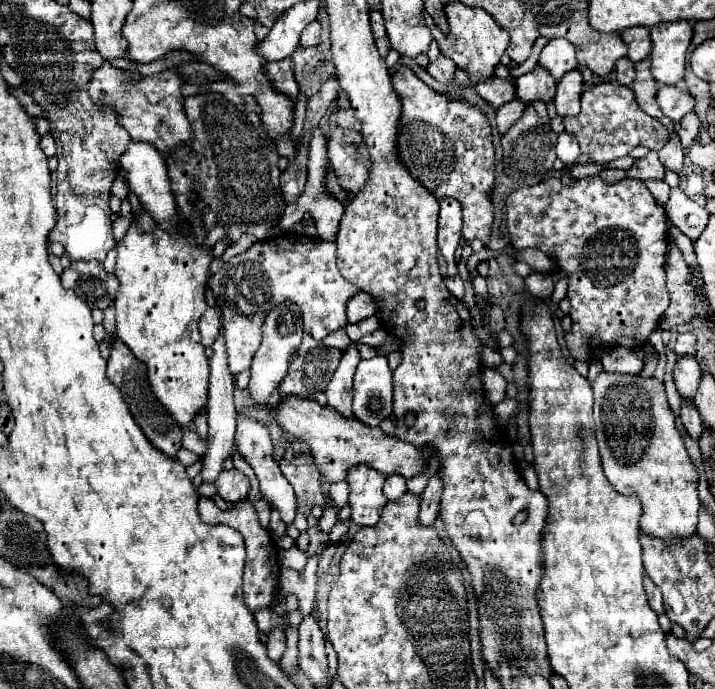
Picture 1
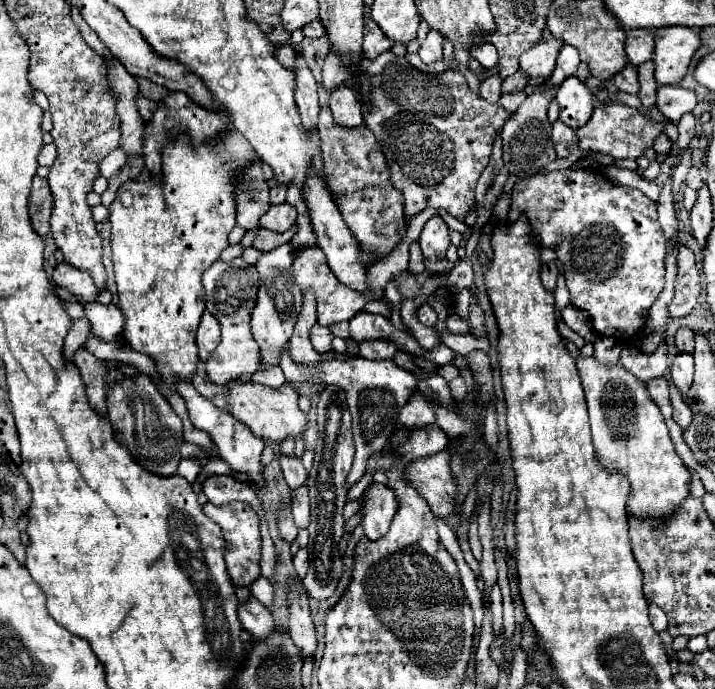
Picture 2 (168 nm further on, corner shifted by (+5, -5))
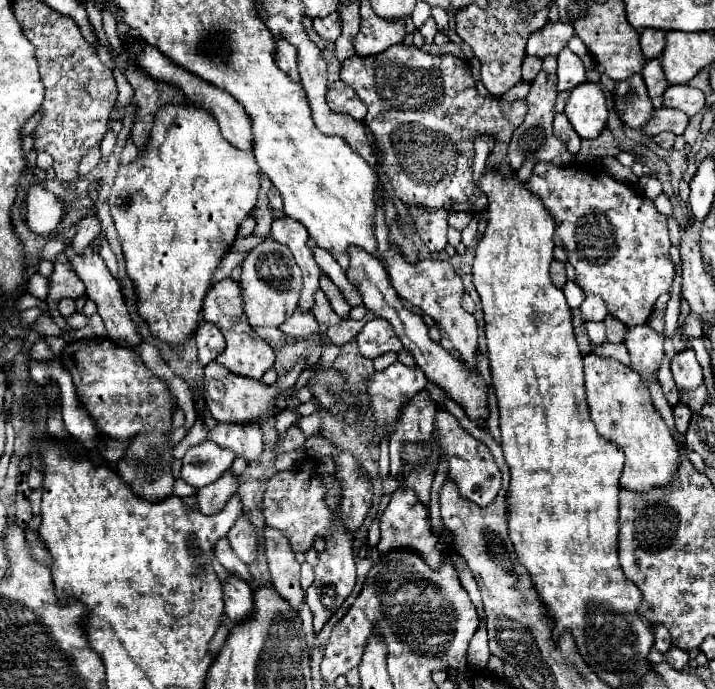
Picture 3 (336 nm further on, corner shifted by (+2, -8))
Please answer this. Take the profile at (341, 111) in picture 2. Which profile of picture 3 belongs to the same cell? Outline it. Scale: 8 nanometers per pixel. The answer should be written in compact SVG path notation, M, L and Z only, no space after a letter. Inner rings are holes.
M336 80L336 82L332 82L328 86L328 96L326 98L328 98L328 106L334 112L348 114L354 120L364 120L364 116L366 116L366 104L342 80Z

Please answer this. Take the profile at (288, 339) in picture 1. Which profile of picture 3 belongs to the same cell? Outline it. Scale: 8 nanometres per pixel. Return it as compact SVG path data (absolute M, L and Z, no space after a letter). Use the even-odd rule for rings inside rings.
M266 238L246 254L238 284L242 290L242 304L248 322L252 326L280 326L294 312L294 306L298 306L302 276L290 250L286 250L286 246L282 246L280 242Z

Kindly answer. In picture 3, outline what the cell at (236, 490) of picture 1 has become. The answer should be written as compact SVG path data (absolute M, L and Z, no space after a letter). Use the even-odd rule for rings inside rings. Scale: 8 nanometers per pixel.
M226 470L216 482L196 490L198 510L202 514L216 514L216 512L220 512L226 506L230 494L234 494L236 490L238 490L238 478L234 476L232 470Z

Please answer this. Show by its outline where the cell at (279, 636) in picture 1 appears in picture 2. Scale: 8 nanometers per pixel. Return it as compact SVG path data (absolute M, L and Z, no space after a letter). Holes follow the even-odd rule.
M251 597L249 603L239 605L239 619L243 629L247 629L257 641L267 639L275 629L271 613L255 597Z

